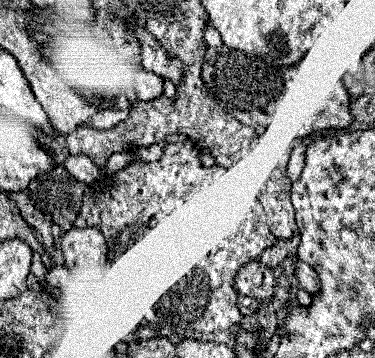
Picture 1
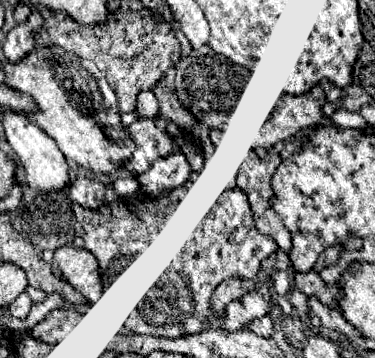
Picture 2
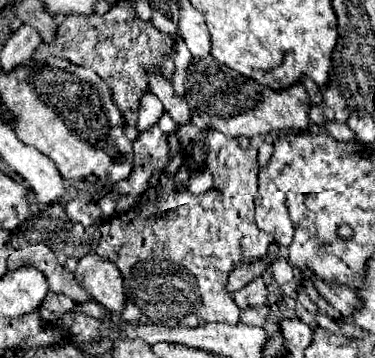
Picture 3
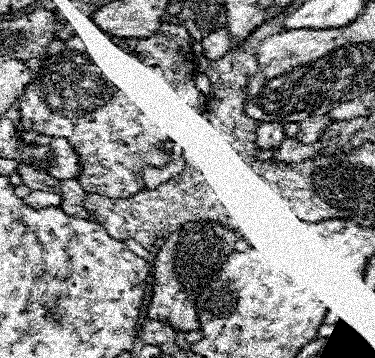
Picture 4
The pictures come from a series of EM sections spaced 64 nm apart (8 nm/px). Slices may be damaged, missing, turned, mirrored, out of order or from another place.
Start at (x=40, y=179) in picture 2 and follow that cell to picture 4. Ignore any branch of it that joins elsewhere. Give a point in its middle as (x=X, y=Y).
(x=339, y=6)

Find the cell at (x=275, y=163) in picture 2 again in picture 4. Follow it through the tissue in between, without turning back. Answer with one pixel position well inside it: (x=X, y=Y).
(x=362, y=188)

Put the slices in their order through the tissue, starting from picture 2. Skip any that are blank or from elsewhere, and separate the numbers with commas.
2, 3, 1, 4

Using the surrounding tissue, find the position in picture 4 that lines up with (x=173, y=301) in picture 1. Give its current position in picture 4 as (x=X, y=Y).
(x=71, y=74)

